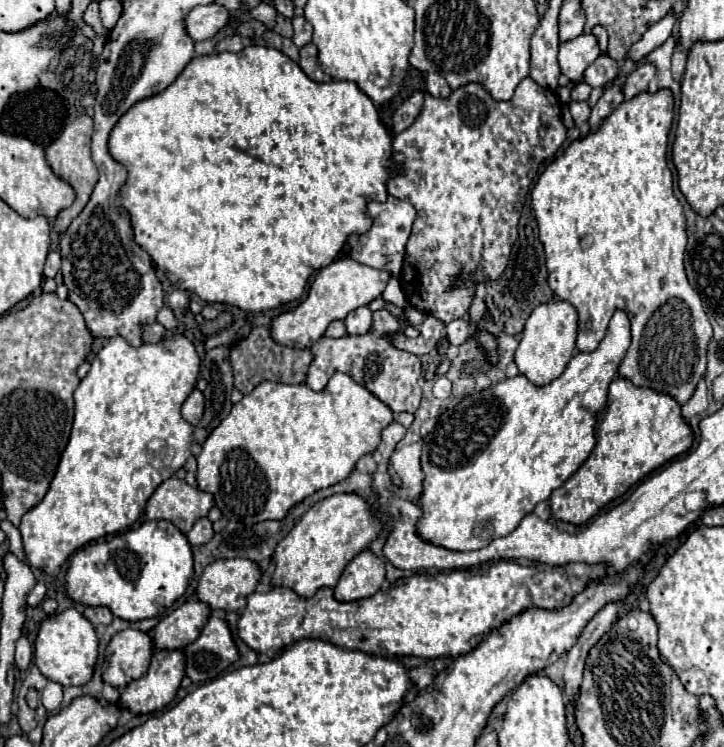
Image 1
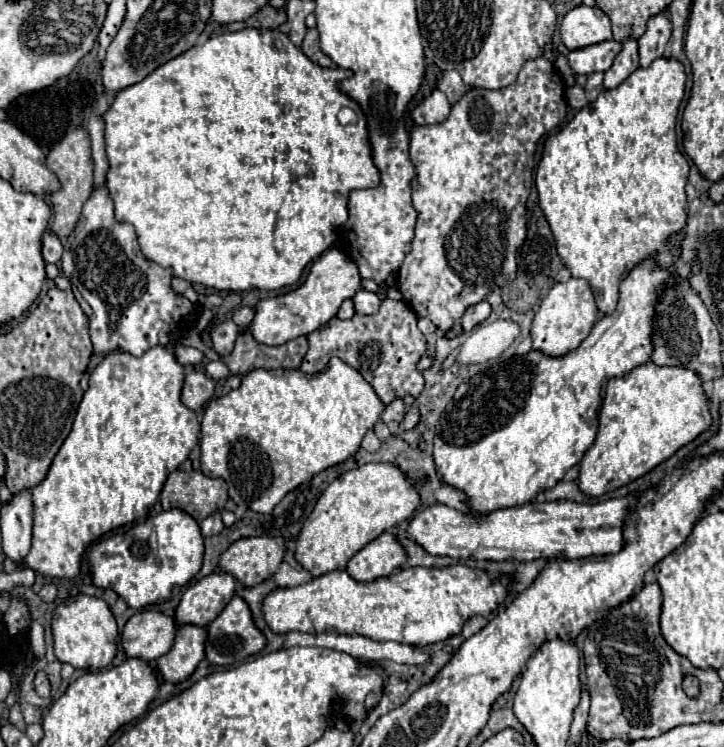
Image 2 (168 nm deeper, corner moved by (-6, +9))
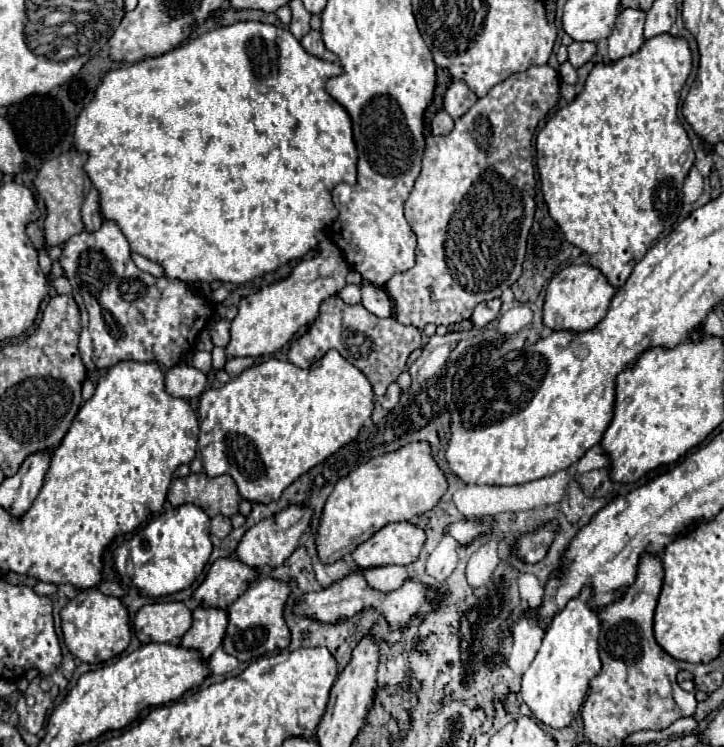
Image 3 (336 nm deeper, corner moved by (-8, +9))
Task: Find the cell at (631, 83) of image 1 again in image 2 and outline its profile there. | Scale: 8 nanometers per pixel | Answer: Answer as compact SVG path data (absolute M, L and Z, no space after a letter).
M663 10L661 14L649 18L647 30L639 38L641 66L649 66L655 58L663 56L663 48L669 38L671 38L671 20L667 16L667 10Z

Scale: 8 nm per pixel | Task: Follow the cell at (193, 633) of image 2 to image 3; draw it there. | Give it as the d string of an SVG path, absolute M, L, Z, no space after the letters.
M195 608L193 624L181 638L181 646L187 650L199 650L201 658L207 660L223 638L223 626L227 626L227 614L217 608Z

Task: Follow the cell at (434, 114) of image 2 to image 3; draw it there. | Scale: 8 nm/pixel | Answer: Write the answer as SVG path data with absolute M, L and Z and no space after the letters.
M441 108L435 116L433 116L433 120L431 120L431 132L435 134L435 136L443 136L443 134L447 134L447 132L451 132L453 130L453 118Z

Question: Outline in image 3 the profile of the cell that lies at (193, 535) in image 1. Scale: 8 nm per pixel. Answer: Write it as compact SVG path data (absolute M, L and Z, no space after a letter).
M215 516L211 518L211 534L215 538L225 538L231 532L231 520L227 516Z

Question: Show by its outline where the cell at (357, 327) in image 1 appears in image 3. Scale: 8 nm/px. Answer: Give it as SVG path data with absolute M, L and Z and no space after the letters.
M363 284L361 286L361 298L363 298L363 306L379 316L379 318L387 318L391 316L391 300L387 298L387 292L385 288L381 286L375 286L375 284Z

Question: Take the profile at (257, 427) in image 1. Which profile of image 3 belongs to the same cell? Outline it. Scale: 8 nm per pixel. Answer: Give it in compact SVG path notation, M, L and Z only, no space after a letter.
M329 350L319 362L315 362L309 370L301 370L297 366L293 366L291 362L285 362L285 360L277 360L277 358L271 358L267 362L261 362L261 364L255 364L251 368L247 368L243 374L239 374L237 378L229 380L225 386L221 388L209 388L201 394L201 400L199 400L199 450L201 450L201 456L203 456L203 468L209 476L221 476L221 474L229 474L235 484L237 484L237 490L239 490L239 496L243 500L249 500L249 502L259 502L259 504L269 504L269 502L275 502L279 500L279 496L283 494L283 490L287 486L291 486L299 476L307 474L313 466L321 464L323 460L327 460L331 454L335 454L339 448L351 444L359 430L363 428L365 420L371 418L373 414L373 390L371 390L371 384L369 380L365 378L365 374L361 370L357 370L355 366L351 366L337 350Z

